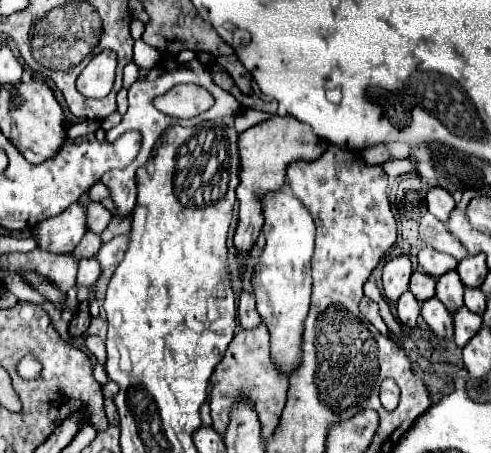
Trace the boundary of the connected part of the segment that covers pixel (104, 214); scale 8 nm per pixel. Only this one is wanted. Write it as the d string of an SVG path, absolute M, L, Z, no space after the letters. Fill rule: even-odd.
M89 203L87 213L89 213L89 217L87 217L87 231L101 233L111 221L111 213L101 203Z

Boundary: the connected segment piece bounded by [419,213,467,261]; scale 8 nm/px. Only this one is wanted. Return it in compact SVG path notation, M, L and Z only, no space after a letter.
M431 213L423 215L421 225L419 225L419 233L427 245L431 245L437 251L443 251L447 255L453 255L457 261L461 261L467 255L467 249L447 231L445 223L437 221L437 217L433 217Z

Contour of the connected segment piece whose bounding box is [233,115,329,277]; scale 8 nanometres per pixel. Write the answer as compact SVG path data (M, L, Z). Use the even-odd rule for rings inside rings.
M273 117L269 121L257 123L249 127L245 133L239 135L239 155L241 155L241 173L239 173L239 187L237 187L237 199L241 203L239 207L239 221L233 235L233 247L235 257L239 263L241 277L245 275L247 261L251 257L251 249L255 247L255 241L259 237L259 231L263 227L263 215L261 215L261 195L267 191L281 189L285 185L285 169L291 161L303 159L303 161L315 161L319 159L325 149L329 147L329 141L315 137L309 125L293 119L293 117Z

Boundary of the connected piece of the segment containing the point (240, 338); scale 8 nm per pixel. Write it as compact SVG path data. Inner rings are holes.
M261 323L255 329L241 329L235 333L233 341L227 347L225 357L213 371L209 385L211 385L209 403L211 403L213 429L221 437L225 437L225 429L229 425L229 409L233 407L233 401L241 401L241 395L249 397L249 401L253 401L253 407L257 409L257 417L261 421L261 437L273 435L279 423L279 413L285 405L289 383L285 375L277 369L277 363L269 353L269 329L265 329L265 323Z

